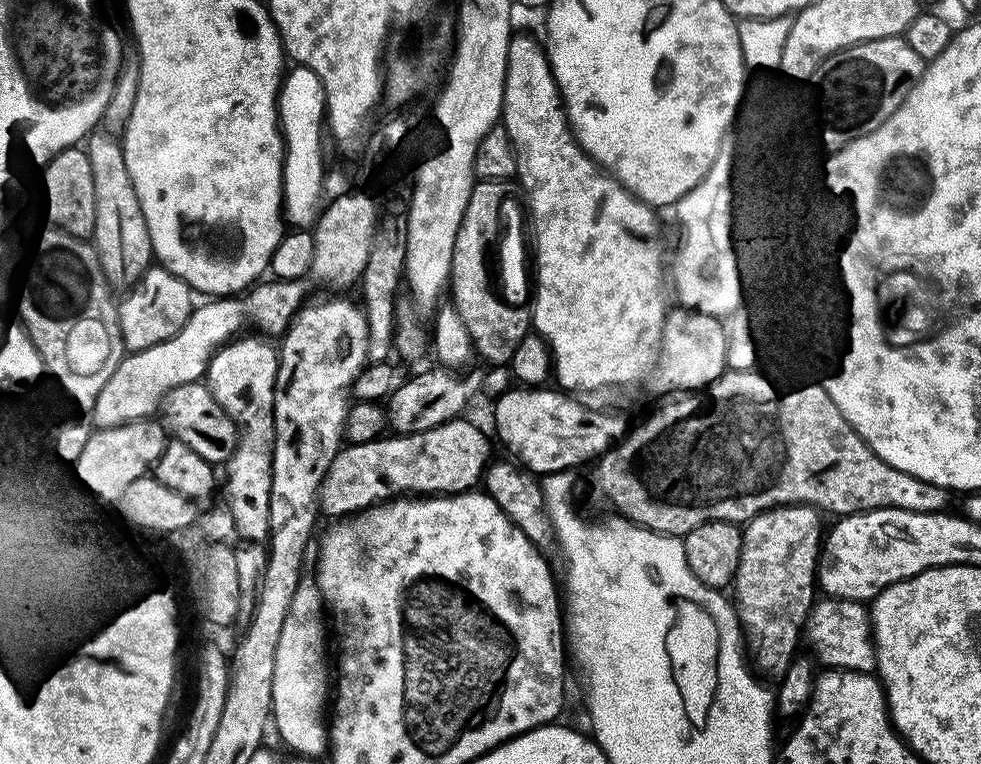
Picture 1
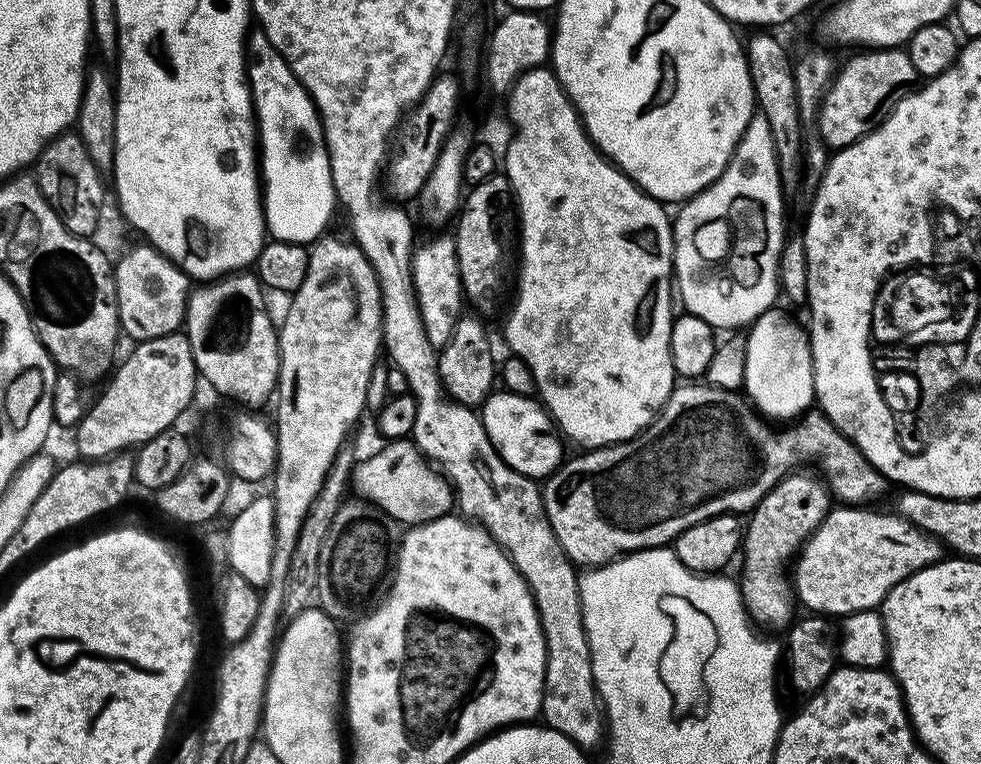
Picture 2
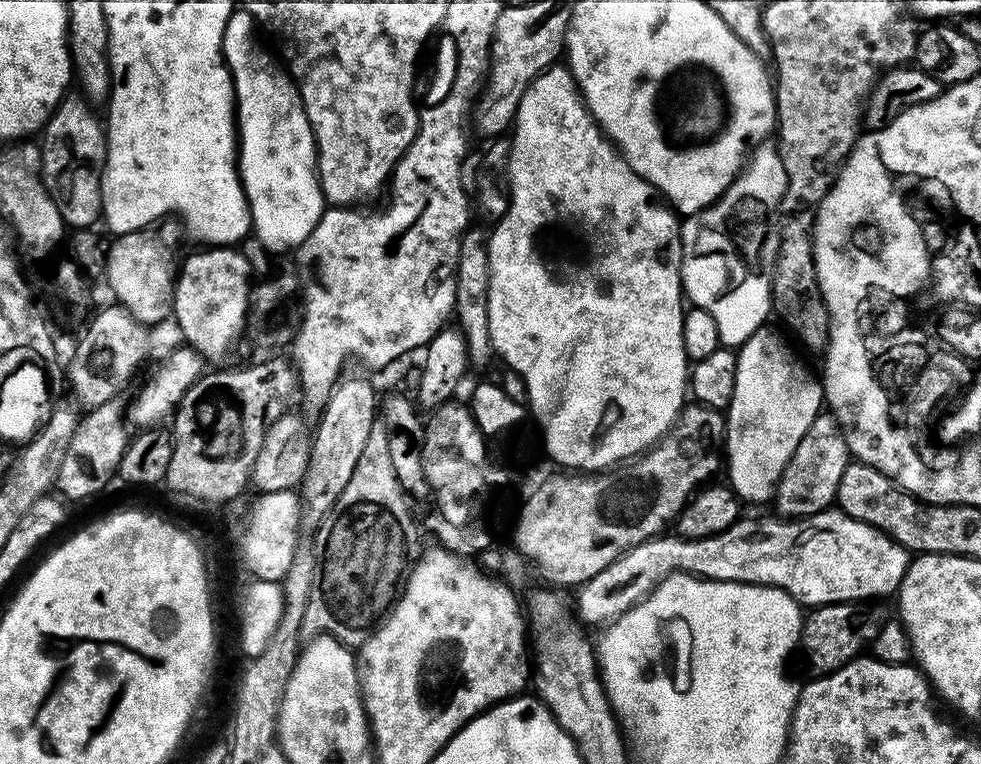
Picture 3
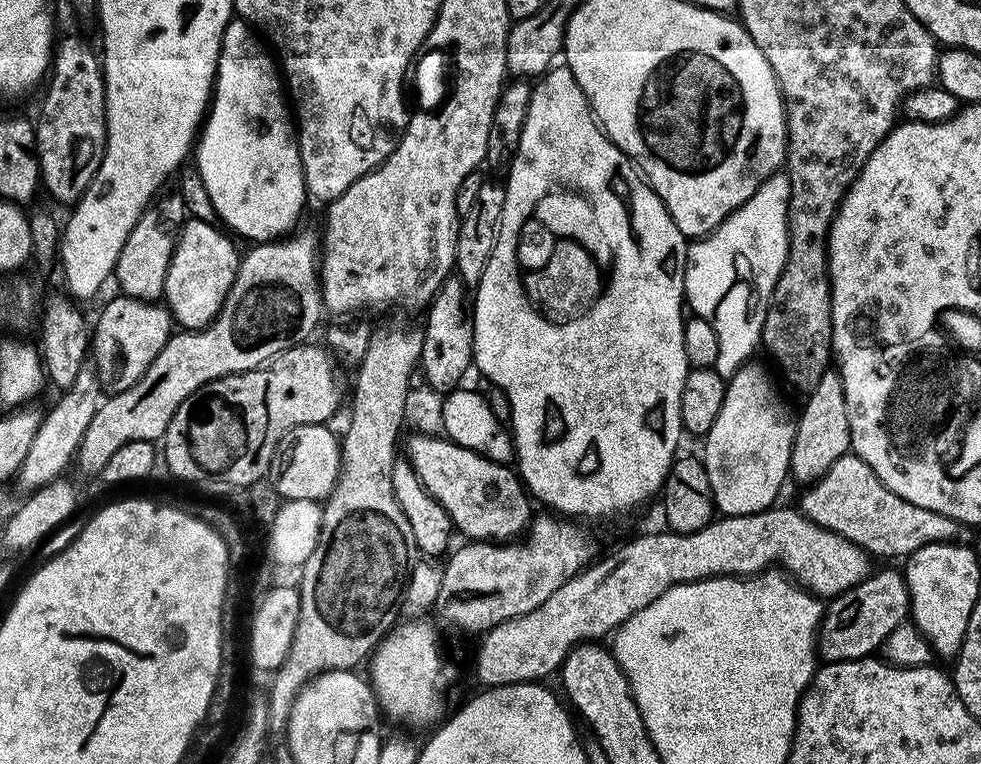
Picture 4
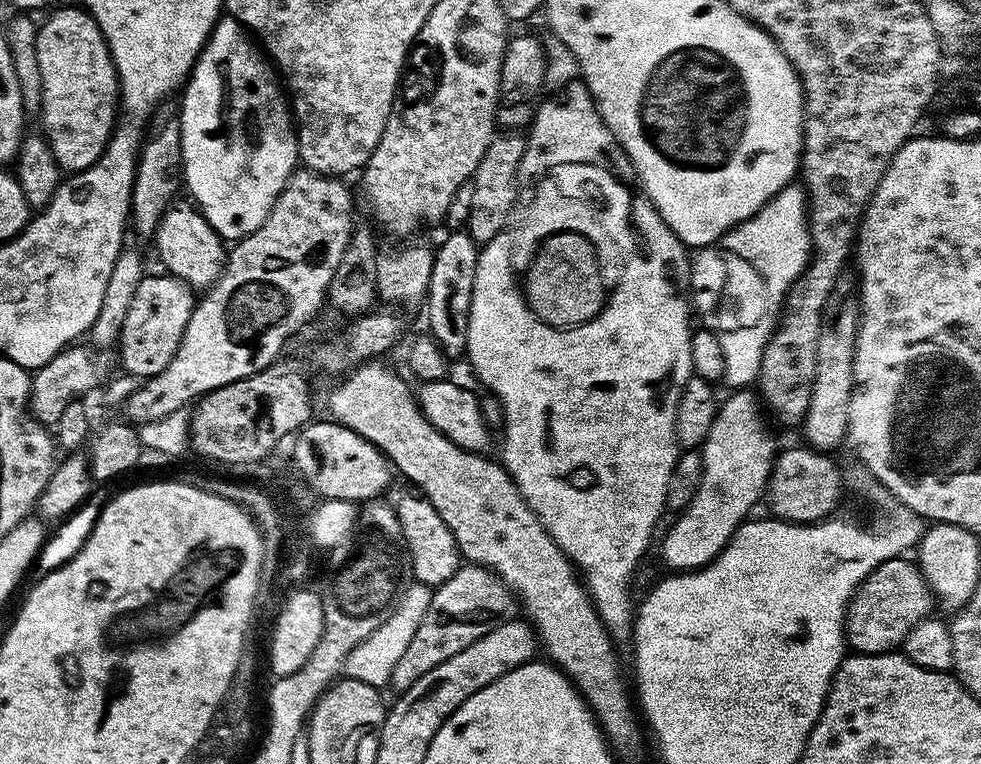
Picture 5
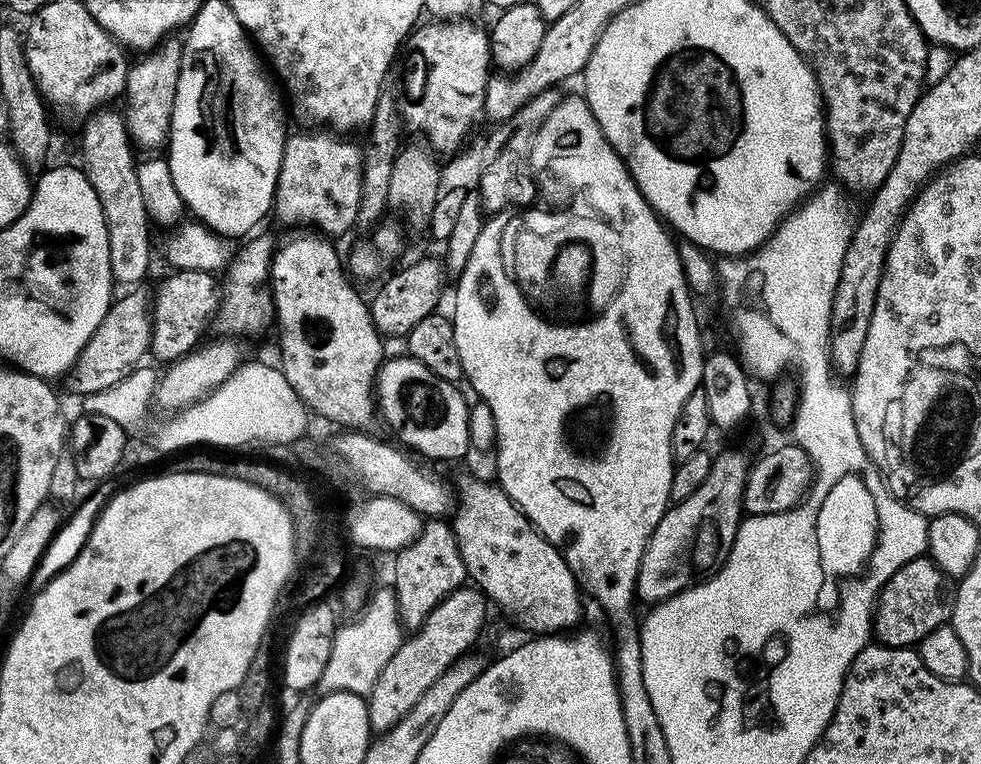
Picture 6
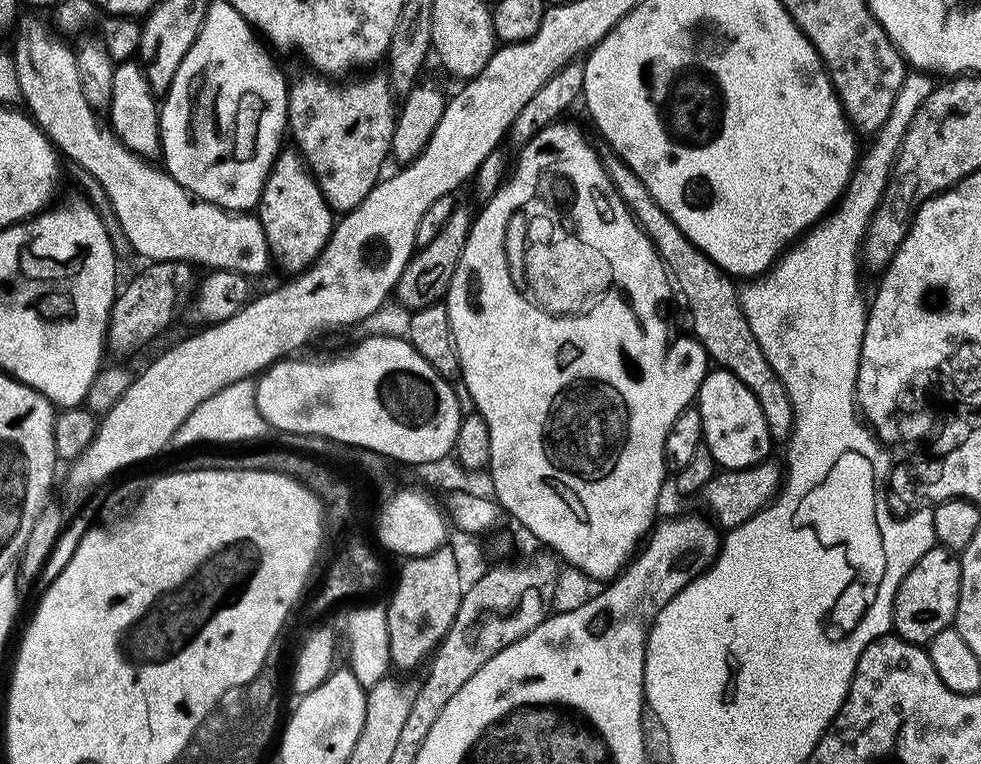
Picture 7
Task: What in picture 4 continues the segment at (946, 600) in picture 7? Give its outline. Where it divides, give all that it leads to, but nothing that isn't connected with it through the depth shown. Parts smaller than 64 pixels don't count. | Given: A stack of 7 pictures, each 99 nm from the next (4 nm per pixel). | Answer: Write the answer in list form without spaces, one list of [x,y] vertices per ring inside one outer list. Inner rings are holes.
[[[899,567],[884,568],[877,576],[876,573],[869,574],[861,584],[827,601],[818,633],[819,659],[842,662],[871,657],[881,651],[886,638],[909,616],[908,583],[904,580],[903,571]]]

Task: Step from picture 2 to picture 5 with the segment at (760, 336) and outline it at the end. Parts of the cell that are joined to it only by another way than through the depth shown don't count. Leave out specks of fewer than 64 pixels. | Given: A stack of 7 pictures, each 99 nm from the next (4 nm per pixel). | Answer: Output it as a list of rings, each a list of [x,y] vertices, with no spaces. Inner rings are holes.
[[[736,390],[731,395],[725,404],[723,401],[719,405],[714,426],[710,426],[710,434],[704,439],[702,445],[704,472],[700,476],[698,490],[691,502],[677,515],[680,517],[669,526],[668,533],[660,544],[660,556],[664,559],[665,566],[668,570],[675,570],[680,574],[705,568],[728,547],[737,528],[749,519],[751,512],[748,511],[759,500],[761,503],[772,473],[772,463],[778,455],[778,447],[776,448],[771,434],[768,433],[768,424],[764,421],[765,413],[762,411],[757,393],[752,390]]]

